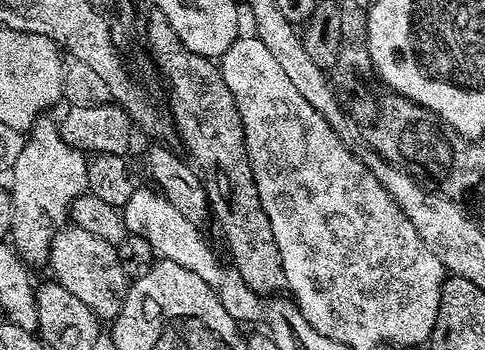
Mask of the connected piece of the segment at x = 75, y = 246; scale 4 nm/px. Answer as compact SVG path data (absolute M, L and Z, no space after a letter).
M69 224L58 230L54 236L53 243L49 245L47 261L49 261L50 268L53 269L52 277L55 281L63 288L67 288L67 292L71 292L71 296L83 300L83 304L87 304L87 308L91 308L91 312L95 312L98 319L112 320L117 317L118 312L123 308L123 300L125 293L129 291L131 278L125 273L123 264L119 260L116 245L101 240L98 236L93 236L77 225Z

